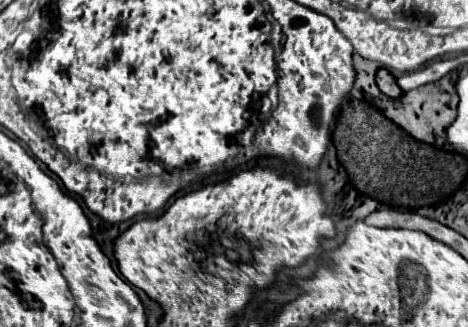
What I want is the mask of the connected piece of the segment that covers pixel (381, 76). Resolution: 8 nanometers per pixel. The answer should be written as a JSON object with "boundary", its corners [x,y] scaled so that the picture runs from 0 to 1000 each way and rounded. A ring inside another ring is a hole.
{"boundary":[[[810,208],[810,220],[806,220],[806,263],[810,263],[810,275],[814,275],[818,287],[827,287],[827,294],[835,294],[835,300],[857,294],[857,269],[848,263],[844,232],[835,232],[823,208]]]}

